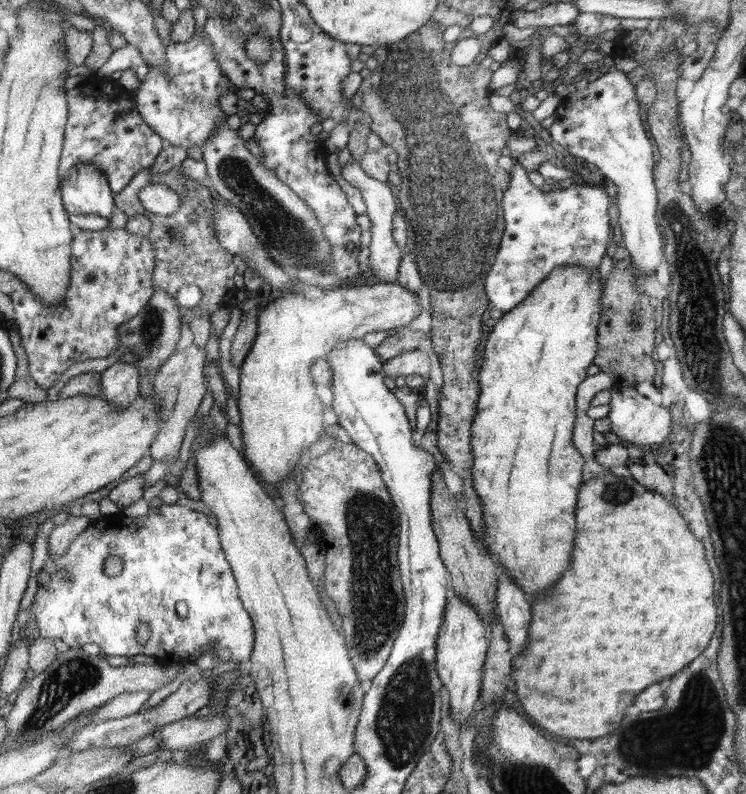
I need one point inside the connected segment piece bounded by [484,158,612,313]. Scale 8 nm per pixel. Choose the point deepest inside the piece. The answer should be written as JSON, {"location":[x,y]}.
{"location":[543,229]}

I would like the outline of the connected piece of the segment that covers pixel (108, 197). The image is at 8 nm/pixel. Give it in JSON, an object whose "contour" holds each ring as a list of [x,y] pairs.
{"contour":[[[81,163],[62,179],[62,200],[69,214],[98,215],[108,220],[116,208],[107,174],[92,163]]]}

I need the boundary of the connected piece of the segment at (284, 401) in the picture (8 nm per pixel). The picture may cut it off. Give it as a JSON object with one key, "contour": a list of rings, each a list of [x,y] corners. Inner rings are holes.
{"contour":[[[372,284],[372,286],[356,286],[356,288],[336,288],[326,290],[320,298],[308,298],[304,294],[290,292],[272,302],[260,304],[257,312],[257,335],[244,357],[239,378],[239,395],[237,398],[240,412],[240,432],[244,445],[244,456],[258,472],[262,480],[274,490],[291,476],[297,467],[303,452],[318,442],[324,430],[324,402],[316,394],[315,377],[311,366],[316,360],[327,360],[332,349],[340,342],[363,340],[368,332],[378,330],[398,330],[404,325],[415,323],[422,312],[420,296],[410,293],[404,286],[395,284]]]}

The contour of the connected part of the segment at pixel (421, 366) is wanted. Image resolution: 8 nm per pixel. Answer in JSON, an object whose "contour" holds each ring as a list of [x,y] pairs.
{"contour":[[[420,348],[387,360],[387,364],[383,364],[383,375],[395,379],[397,376],[420,374],[428,380],[430,368],[432,368],[432,361],[428,350]]]}

